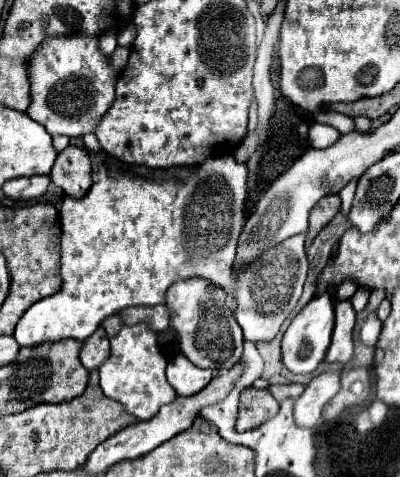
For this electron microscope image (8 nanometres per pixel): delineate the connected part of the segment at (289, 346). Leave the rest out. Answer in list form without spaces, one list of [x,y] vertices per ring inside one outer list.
[[[323,293],[321,297],[311,299],[303,311],[291,321],[283,335],[283,365],[291,373],[313,373],[319,363],[325,359],[325,353],[331,343],[331,333],[335,325],[335,303],[331,293]]]

